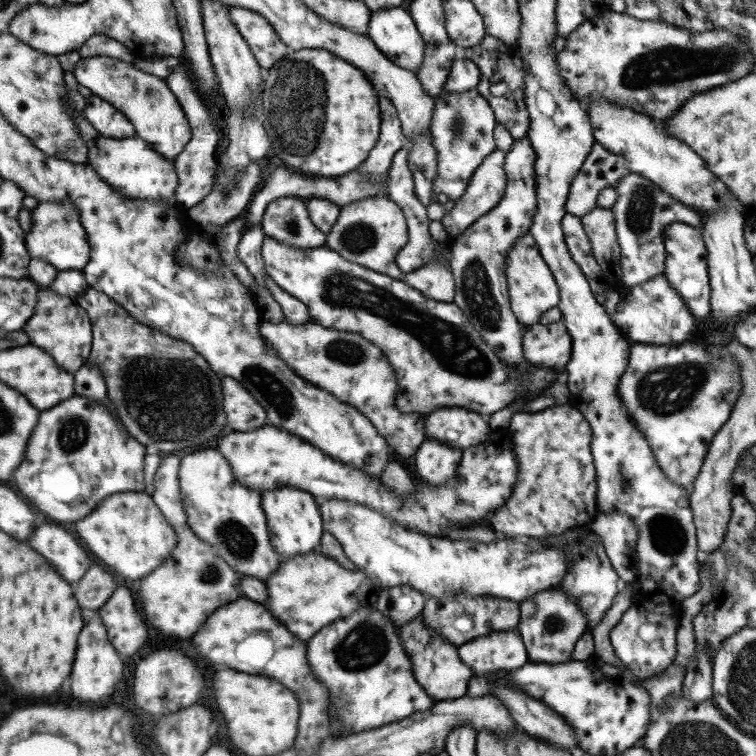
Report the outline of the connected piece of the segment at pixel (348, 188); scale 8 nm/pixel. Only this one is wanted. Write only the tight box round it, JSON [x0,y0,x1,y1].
[245,168,384,227]

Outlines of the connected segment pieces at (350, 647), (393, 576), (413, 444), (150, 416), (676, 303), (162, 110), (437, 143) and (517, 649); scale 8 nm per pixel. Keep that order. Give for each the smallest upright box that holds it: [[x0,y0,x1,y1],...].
[[305,606,435,735],[318,500,568,603],[259,320,424,456],[76,288,226,455],[610,274,697,345],[72,56,191,161],[428,87,497,200],[456,630,527,676]]

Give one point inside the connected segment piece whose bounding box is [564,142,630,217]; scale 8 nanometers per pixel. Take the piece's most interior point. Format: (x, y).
(601, 169)

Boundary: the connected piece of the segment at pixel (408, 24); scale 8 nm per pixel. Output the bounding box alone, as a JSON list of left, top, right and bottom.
[366,7,424,73]

